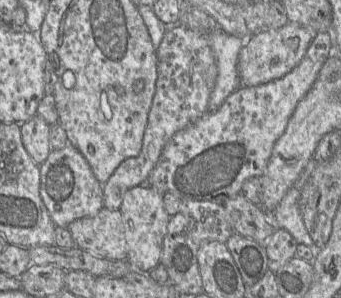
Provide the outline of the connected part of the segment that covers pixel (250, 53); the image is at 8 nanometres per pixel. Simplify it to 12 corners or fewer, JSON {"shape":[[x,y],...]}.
{"shape":[[288,22],[248,37],[240,86],[265,84],[300,63],[316,33]]}

